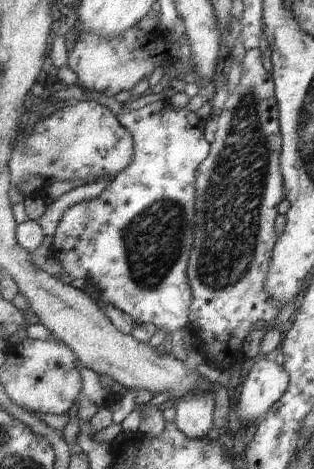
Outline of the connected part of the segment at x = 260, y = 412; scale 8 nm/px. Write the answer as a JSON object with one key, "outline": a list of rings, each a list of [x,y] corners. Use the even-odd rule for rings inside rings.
{"outline":[[[265,358],[256,362],[243,381],[238,415],[250,424],[257,424],[284,397],[290,382],[283,364]]]}

